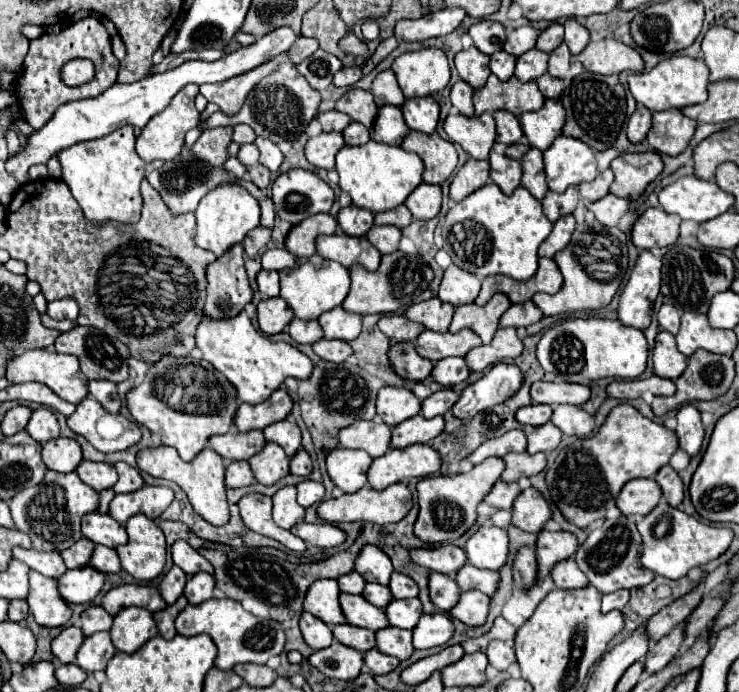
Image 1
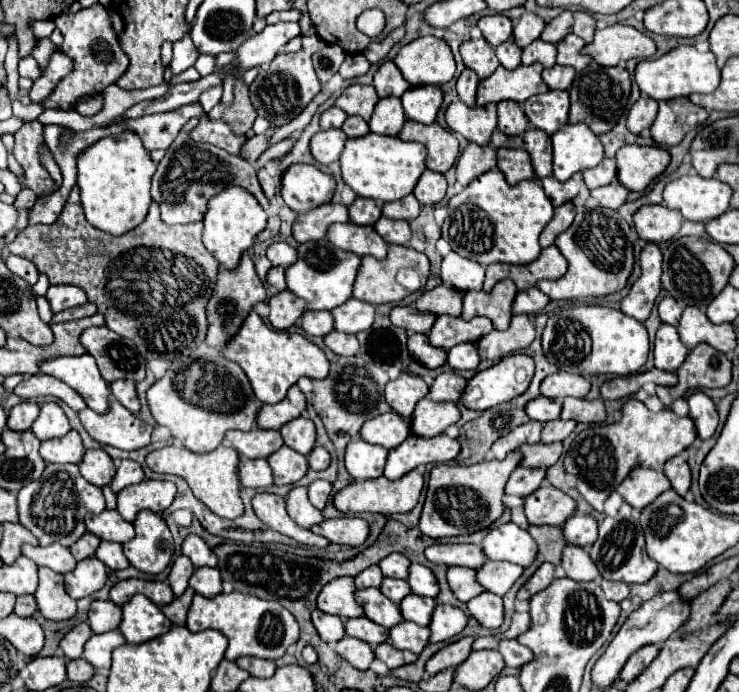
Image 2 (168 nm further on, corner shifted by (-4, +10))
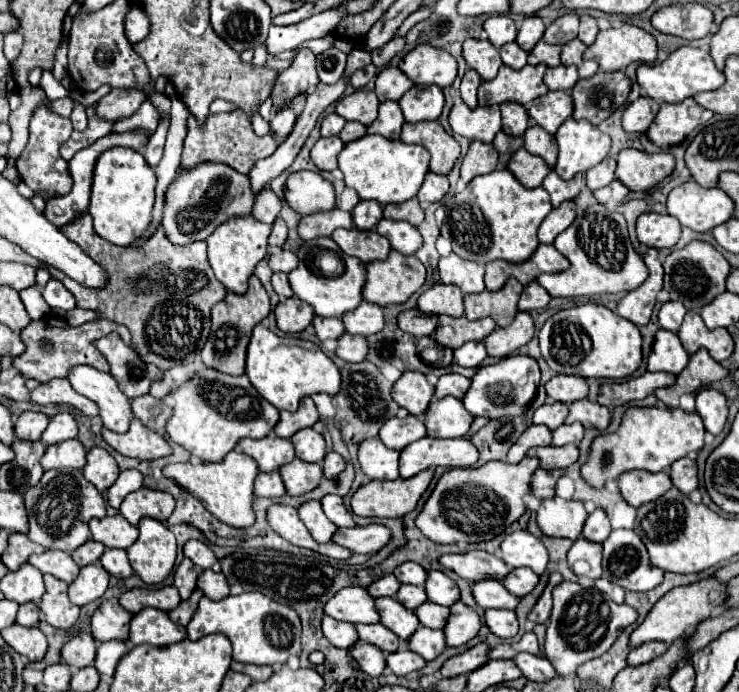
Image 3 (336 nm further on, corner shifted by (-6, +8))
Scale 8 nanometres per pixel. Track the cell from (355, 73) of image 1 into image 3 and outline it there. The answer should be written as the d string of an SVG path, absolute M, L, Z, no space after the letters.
M369 64L369 66L365 66L365 68L361 68L361 70L357 70L353 76L351 76L351 86L353 88L363 88L373 76L375 76L375 72L377 72L377 68L373 66L373 64Z

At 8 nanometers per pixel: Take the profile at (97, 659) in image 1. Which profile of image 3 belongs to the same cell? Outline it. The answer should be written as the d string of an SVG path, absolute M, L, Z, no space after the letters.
M109 640L109 642L101 642L97 648L97 656L93 666L101 672L101 674L109 674L113 676L117 662L121 660L121 656L125 656L129 650L127 642L123 640Z

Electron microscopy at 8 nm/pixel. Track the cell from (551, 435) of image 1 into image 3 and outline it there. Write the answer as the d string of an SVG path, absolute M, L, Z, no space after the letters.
M579 422L563 424L553 430L553 446L565 446L565 444L579 444L583 438L583 426Z

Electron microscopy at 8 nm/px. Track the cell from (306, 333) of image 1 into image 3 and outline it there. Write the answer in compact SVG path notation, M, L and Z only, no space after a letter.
M315 316L313 318L313 328L315 328L315 336L321 342L327 340L327 338L339 338L345 332L341 318L321 318L321 316Z

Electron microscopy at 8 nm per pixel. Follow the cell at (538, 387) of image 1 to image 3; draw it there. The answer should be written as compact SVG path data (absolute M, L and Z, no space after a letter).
M553 376L547 384L545 384L547 396L557 400L557 402L565 402L571 404L575 400L583 400L589 394L589 386L585 382L585 378L581 376Z

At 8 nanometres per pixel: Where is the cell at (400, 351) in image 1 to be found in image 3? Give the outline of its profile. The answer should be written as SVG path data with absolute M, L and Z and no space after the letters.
M425 336L425 338L417 340L417 352L419 352L421 360L425 360L431 366L445 368L453 362L453 350L445 348L445 346L439 346L431 336Z

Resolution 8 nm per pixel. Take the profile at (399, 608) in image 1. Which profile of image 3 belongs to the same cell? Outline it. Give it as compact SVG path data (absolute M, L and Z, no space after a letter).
M427 600L419 608L415 608L415 616L427 628L443 628L445 626L445 620L449 616L449 608L447 606L433 604L433 602Z

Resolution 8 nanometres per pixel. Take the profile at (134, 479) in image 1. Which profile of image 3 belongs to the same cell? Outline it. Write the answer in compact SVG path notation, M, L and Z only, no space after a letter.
M123 470L117 478L117 482L107 490L107 500L113 508L119 508L119 504L123 502L123 498L133 492L139 490L143 486L143 476L139 470Z

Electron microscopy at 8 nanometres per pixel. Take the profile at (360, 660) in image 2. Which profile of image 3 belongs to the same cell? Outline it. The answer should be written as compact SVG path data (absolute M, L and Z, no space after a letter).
M357 642L349 648L351 656L357 660L359 668L369 676L381 676L385 668L385 654L377 646L369 646L365 642Z

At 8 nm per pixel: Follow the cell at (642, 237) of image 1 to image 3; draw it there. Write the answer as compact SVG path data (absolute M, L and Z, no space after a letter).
M647 212L637 218L637 236L651 248L673 248L681 236L681 224L671 214Z

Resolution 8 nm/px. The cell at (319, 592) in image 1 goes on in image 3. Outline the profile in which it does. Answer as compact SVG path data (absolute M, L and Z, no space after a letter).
M359 586L341 588L325 604L325 614L343 622L351 622L351 624L379 622L373 598L365 592L365 588L359 588Z

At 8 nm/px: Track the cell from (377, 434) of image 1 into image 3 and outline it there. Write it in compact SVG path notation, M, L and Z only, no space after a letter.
M415 416L389 418L379 430L379 440L387 448L393 448L393 450L403 450L407 444L411 444L423 436L425 436L425 426Z

